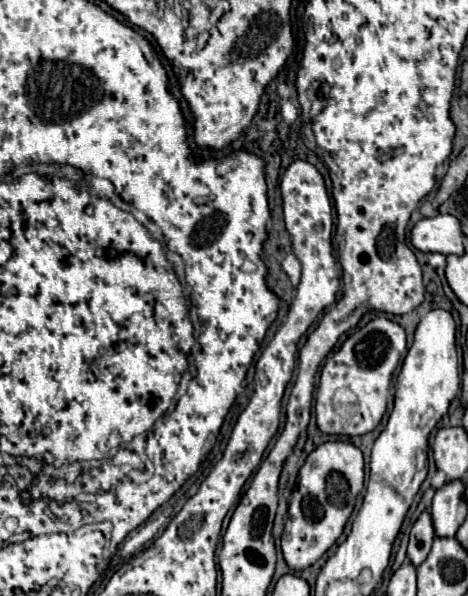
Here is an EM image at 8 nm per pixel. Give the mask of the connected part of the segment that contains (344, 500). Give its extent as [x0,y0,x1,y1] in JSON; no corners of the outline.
[280,442,364,572]

